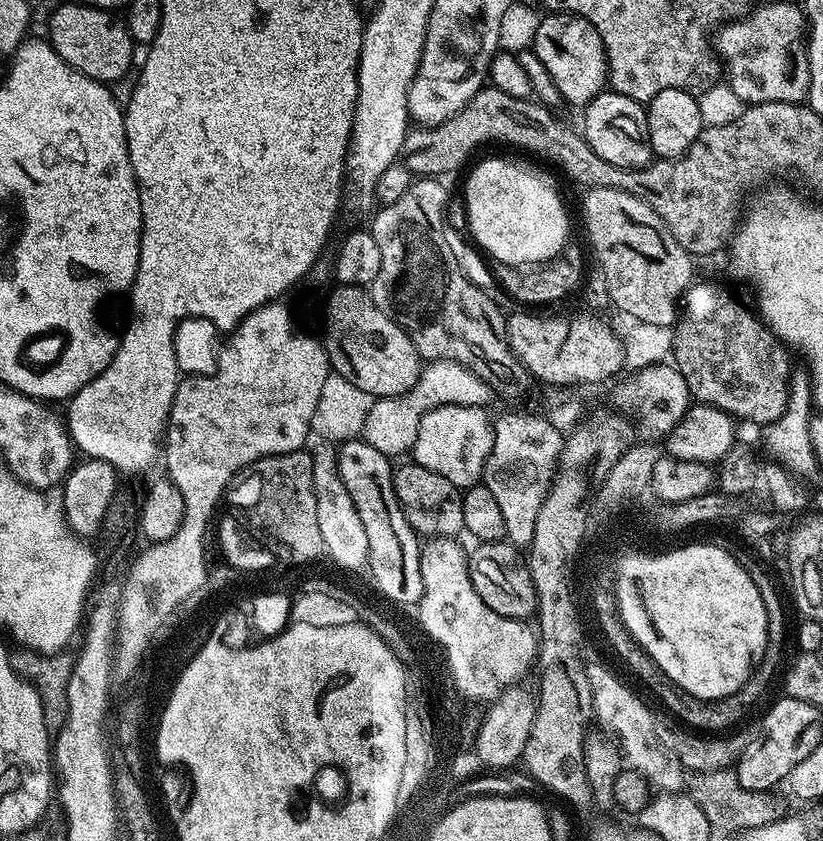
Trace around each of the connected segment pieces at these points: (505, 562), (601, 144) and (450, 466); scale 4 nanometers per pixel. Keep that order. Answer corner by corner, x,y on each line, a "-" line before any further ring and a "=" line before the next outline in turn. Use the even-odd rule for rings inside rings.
511,542
480,544
471,549
468,558
470,582
474,582
474,590
478,590
478,598
494,610
494,614
502,614
511,620
527,621
537,611
534,578
531,576
529,561
522,555
521,549
=
605,90
599,92
590,103
583,105
582,112
584,141
592,147
594,154
598,154
598,158
606,158
606,162
614,162
614,166
623,168
644,168
652,163
654,157
648,137
648,114
645,105
617,92
=
447,404
430,410
418,426
418,438
410,453
417,464
442,474
449,482
454,482
458,489
472,488
484,478
484,467
490,458
492,449
493,417
487,416
484,408

